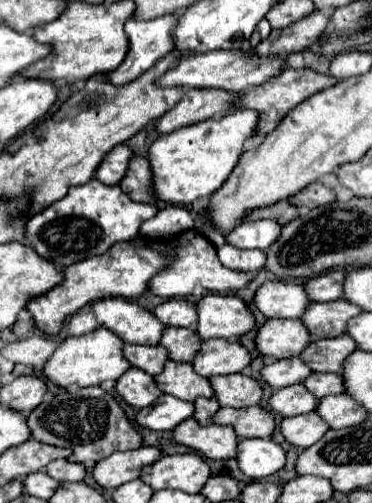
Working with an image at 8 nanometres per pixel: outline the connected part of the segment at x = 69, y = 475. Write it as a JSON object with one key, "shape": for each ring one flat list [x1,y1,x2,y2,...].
{"shape":[[56,459,56,461,50,461,46,465,44,473,50,475,52,479,56,479,56,481,82,481,86,469,80,463,70,463,66,459]]}

